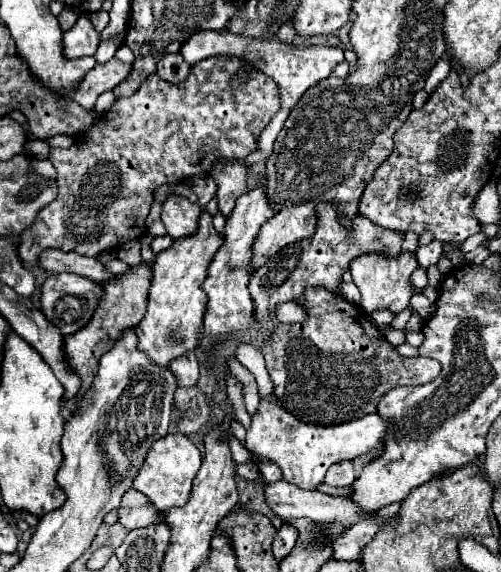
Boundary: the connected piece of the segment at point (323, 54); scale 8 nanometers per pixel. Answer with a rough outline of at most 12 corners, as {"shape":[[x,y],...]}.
{"shape":[[194,32],[180,48],[196,62],[228,54],[274,78],[282,110],[260,134],[248,168],[266,162],[290,108],[344,60],[342,48]]}

